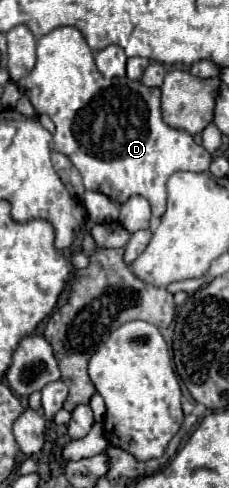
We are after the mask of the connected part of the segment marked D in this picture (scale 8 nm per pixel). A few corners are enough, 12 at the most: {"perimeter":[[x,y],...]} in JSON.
{"perimeter":[[76,27],[18,87],[86,189],[160,219],[172,173],[212,155],[160,89],[106,79]]}

